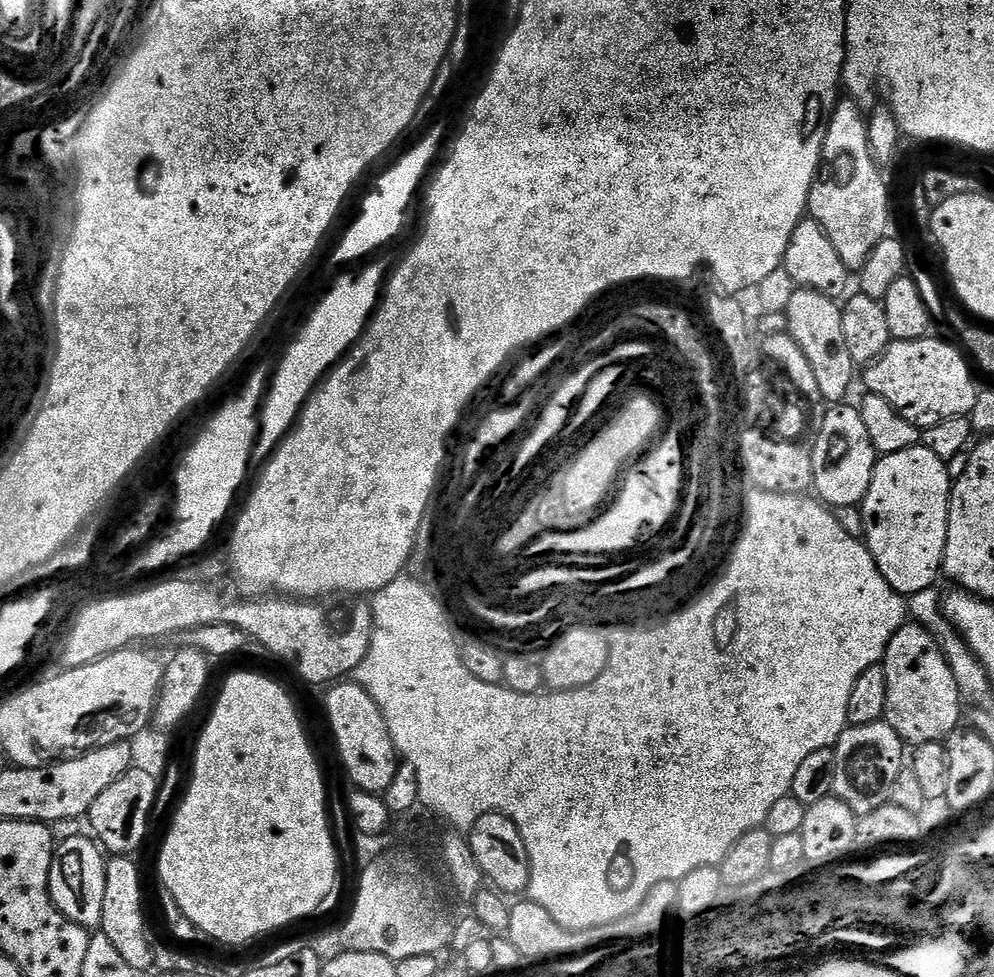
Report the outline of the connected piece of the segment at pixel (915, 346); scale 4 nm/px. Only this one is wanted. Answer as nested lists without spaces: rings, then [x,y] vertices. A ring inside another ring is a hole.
[[[932,339],[893,340],[874,363],[863,369],[865,389],[886,398],[906,422],[914,422],[921,430],[938,426],[946,418],[971,417],[978,391],[965,353],[956,352],[955,343],[943,344]]]

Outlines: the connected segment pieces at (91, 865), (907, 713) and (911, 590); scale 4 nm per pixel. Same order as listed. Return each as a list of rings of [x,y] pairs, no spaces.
[[[91,835],[68,836],[55,845],[50,866],[50,898],[54,906],[70,922],[89,930],[100,928],[102,910],[106,902],[106,874],[108,865],[105,853]]]
[[[905,622],[890,638],[884,651],[882,666],[886,670],[886,710],[884,720],[904,739],[905,745],[917,746],[924,743],[944,742],[948,735],[961,727],[960,704],[962,697],[958,682],[954,682],[954,670],[946,662],[938,642],[915,622]]]
[[[917,446],[911,448],[910,450],[898,450],[898,454],[890,454],[889,456],[880,456],[879,459],[876,461],[876,465],[874,466],[874,474],[870,478],[870,490],[864,496],[862,501],[862,511],[864,513],[864,535],[863,539],[866,541],[868,545],[868,553],[872,555],[874,558],[874,562],[878,566],[878,570],[882,574],[882,578],[886,578],[886,582],[890,582],[890,586],[892,587],[895,592],[899,594],[899,596],[903,596],[905,598],[909,596],[913,596],[914,594],[918,594],[918,590],[926,590],[927,588],[933,587],[937,582],[936,579],[941,579],[942,576],[942,565],[944,563],[944,551],[946,550],[946,534],[948,533],[948,500],[952,496],[952,486],[954,483],[953,477],[950,475],[948,477],[948,468],[949,465],[944,461],[942,458],[938,458],[938,454],[934,454],[928,448],[923,446]]]

